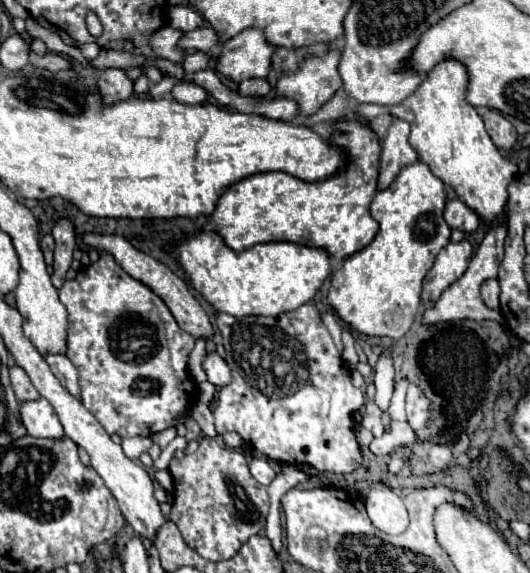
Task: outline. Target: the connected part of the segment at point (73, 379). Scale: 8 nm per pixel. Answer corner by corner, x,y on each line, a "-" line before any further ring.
46,356
46,362
50,364
54,376
60,380
60,384
76,398
80,398
80,386
78,386
78,372
72,366
72,362
66,356

